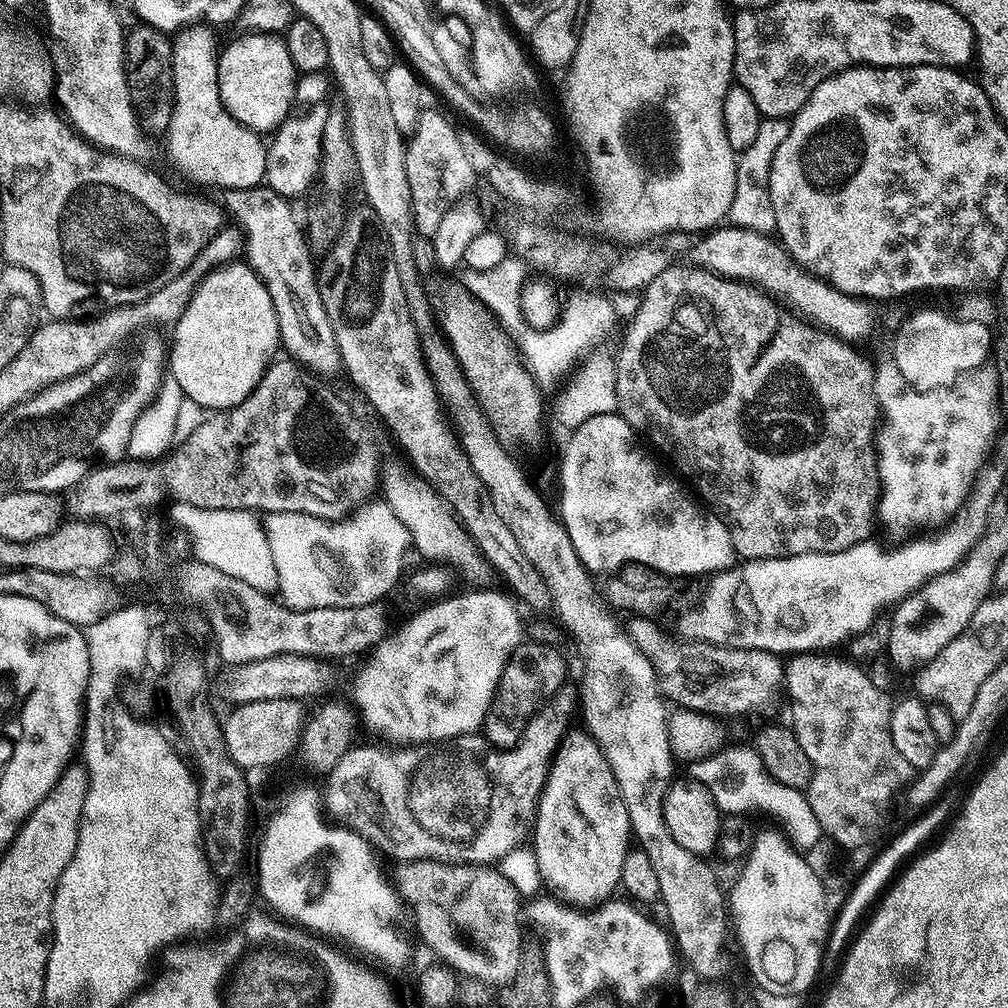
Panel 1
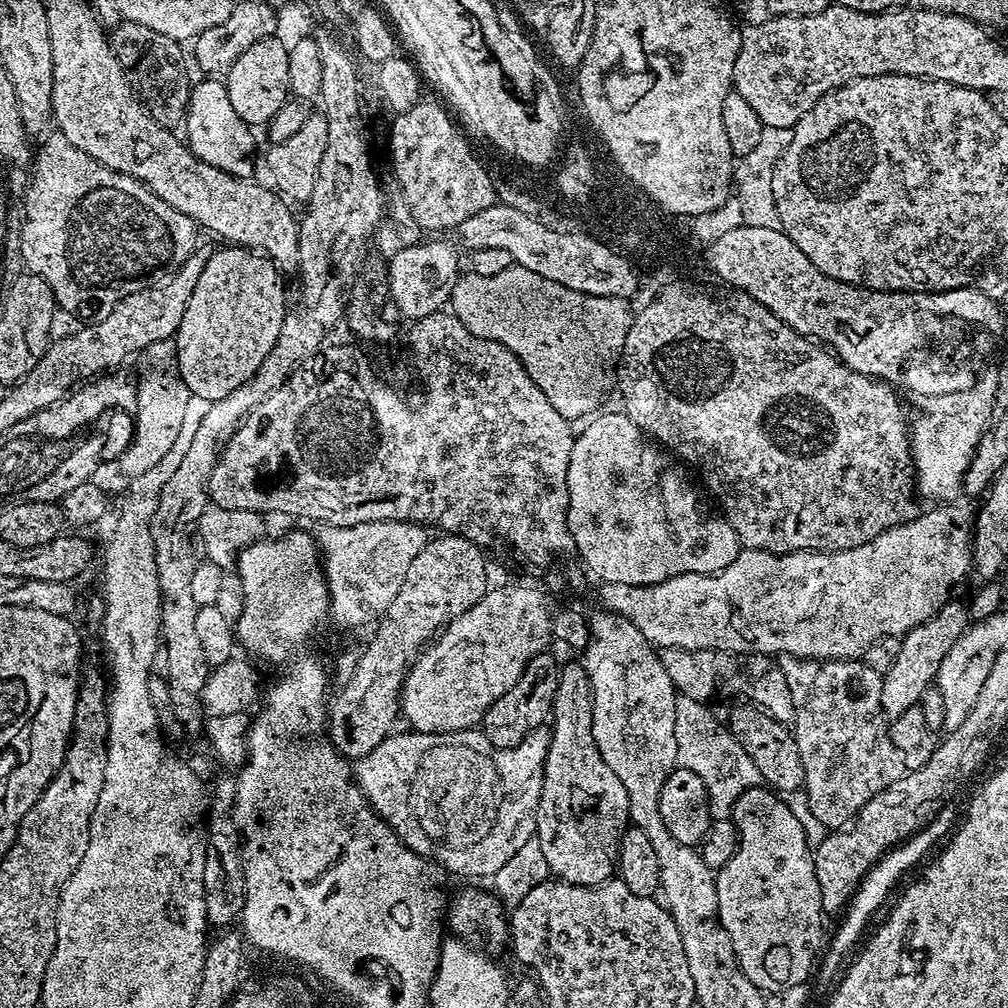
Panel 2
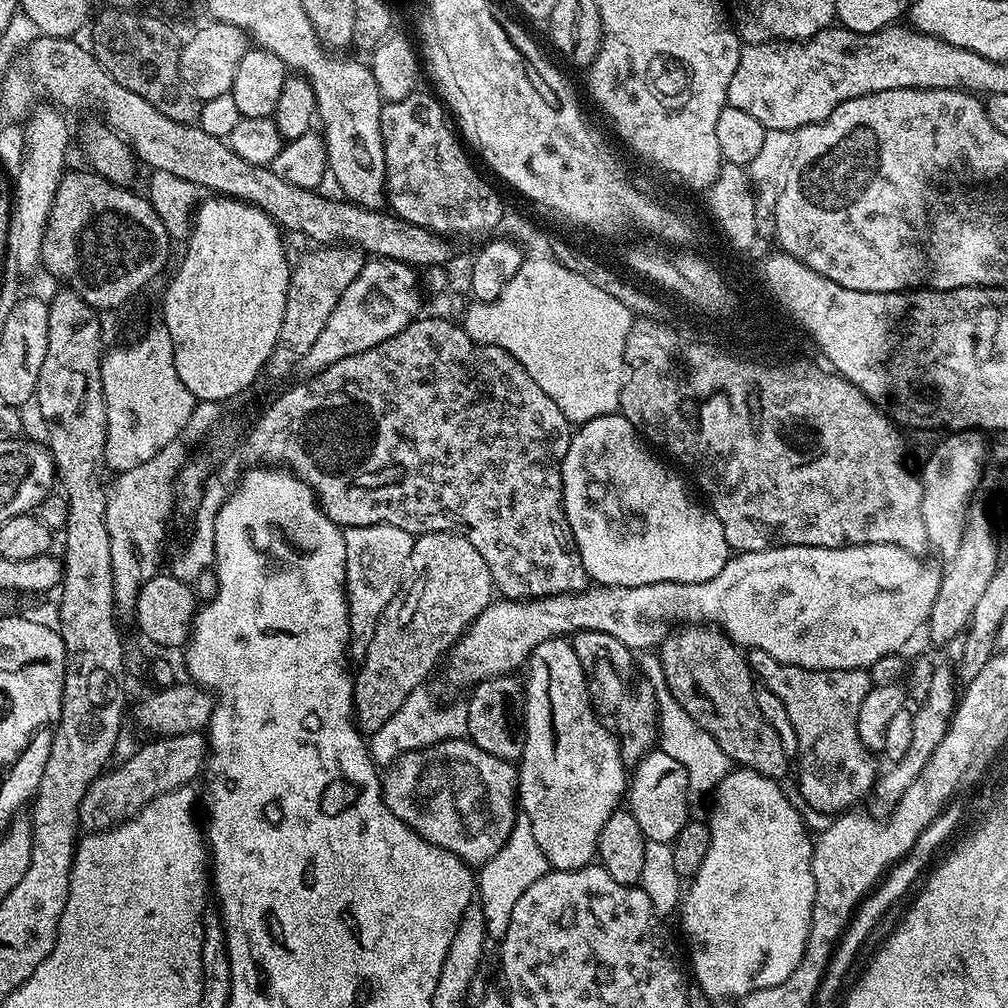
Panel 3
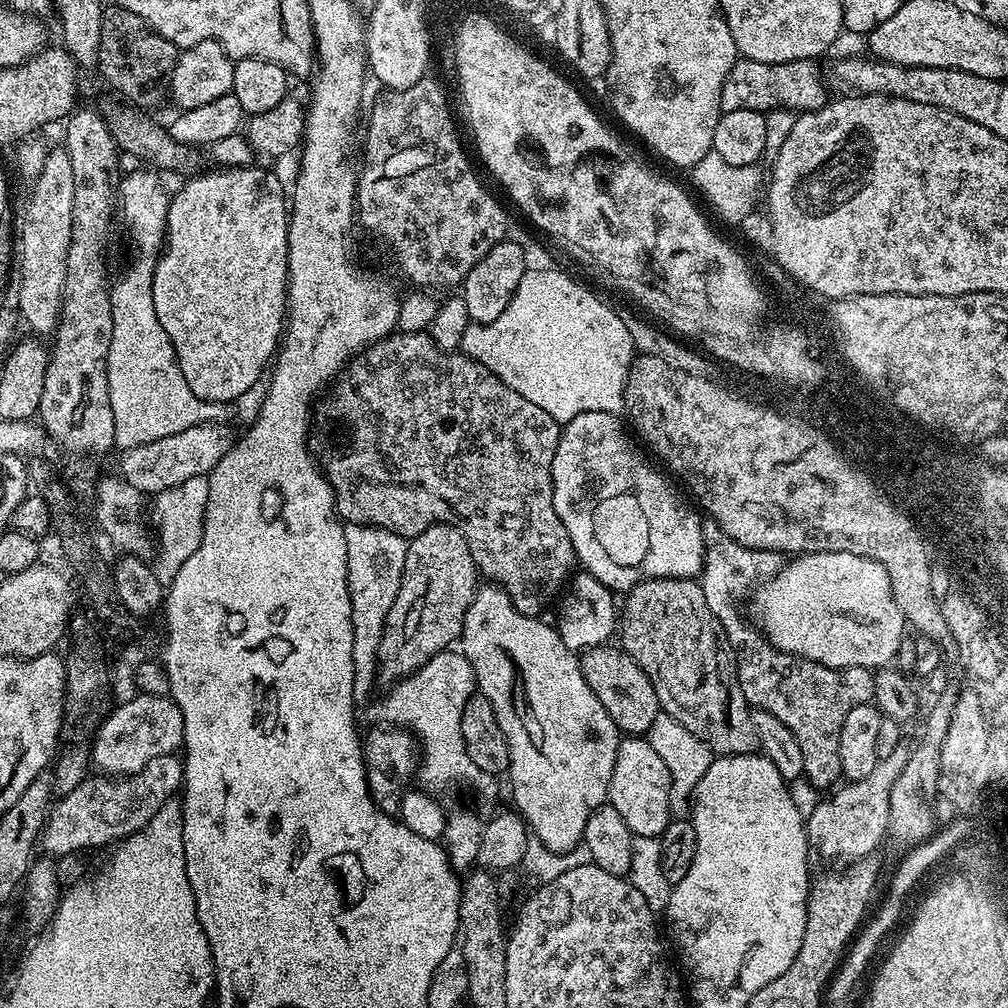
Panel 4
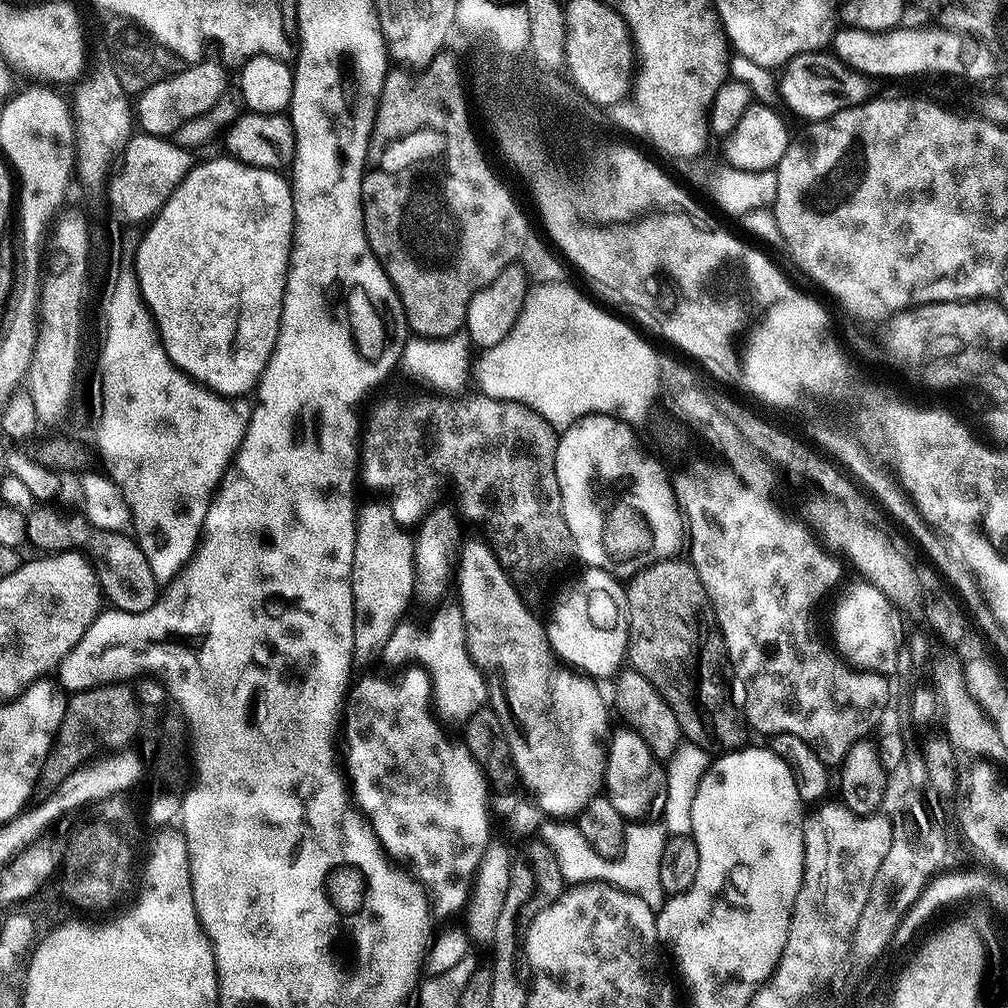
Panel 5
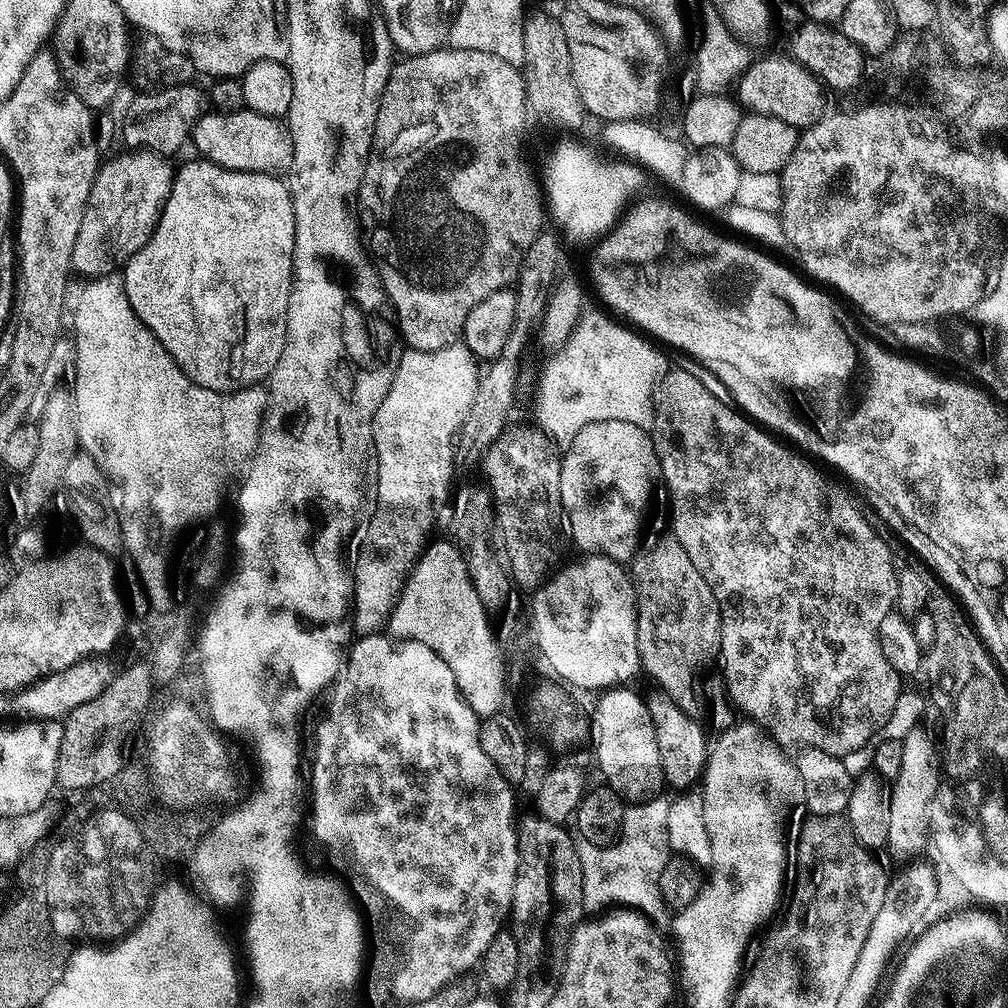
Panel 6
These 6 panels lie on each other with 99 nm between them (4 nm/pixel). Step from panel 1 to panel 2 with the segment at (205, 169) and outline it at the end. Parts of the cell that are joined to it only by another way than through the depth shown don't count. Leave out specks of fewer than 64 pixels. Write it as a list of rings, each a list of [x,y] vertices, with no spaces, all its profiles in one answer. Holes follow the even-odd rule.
[[[200,78],[191,85],[188,112],[182,125],[188,149],[199,160],[237,178],[248,178],[252,173],[253,129],[238,118],[238,110],[230,102],[227,83],[220,78]]]

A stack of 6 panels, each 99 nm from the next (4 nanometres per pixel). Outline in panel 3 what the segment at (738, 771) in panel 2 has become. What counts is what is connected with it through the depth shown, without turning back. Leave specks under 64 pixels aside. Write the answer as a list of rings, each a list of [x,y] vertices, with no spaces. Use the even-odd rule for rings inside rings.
[[[641,649],[634,658],[635,665],[641,668],[643,679],[651,686],[655,694],[657,709],[657,735],[661,751],[669,754],[682,764],[687,772],[689,799],[696,802],[701,796],[707,797],[714,792],[722,778],[732,770],[732,763],[725,751],[718,746],[712,735],[702,730],[686,710],[682,709],[677,699],[670,694],[666,684],[665,671],[662,668],[659,651]]]

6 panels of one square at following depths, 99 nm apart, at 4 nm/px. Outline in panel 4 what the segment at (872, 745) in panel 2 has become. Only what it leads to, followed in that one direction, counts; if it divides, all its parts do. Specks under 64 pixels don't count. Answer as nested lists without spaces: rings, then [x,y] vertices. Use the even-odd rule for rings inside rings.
[[[704,524],[704,566],[698,579],[702,594],[706,594],[706,606],[710,606],[710,614],[718,618],[724,631],[724,640],[736,666],[736,683],[742,686],[749,706],[774,714],[794,734],[802,749],[803,779],[816,788],[831,789],[843,773],[838,754],[842,722],[846,722],[850,710],[873,699],[875,678],[866,668],[827,668],[789,652],[780,652],[759,628],[749,623],[742,605],[757,586],[777,576],[785,563],[781,553],[747,548],[726,535],[719,524]]]

